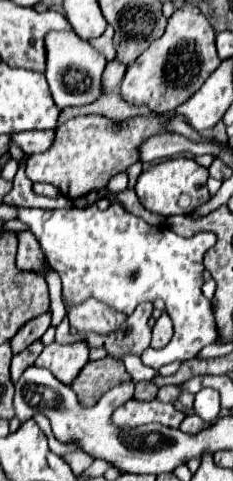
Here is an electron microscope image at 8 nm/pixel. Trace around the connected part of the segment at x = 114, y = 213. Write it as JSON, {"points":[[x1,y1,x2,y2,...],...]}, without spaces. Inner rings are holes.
{"points":[[111,203,107,211,99,211,97,205,89,209,17,209,19,221,27,223,33,231,33,235,39,239,49,265,59,273,63,281,63,301,65,303,81,303,87,297,95,297,103,301,105,305,113,307,115,311,121,311,129,315,139,303,143,301,155,301,163,299,167,307,167,315,171,317,175,325,175,335,163,349,145,349,141,355,143,365,153,367,159,371,159,367,173,363,173,361,187,361,201,351,201,347,215,341,217,329,215,329,215,317,211,311,209,299,203,297,201,285,203,285,203,255,205,251,215,243,213,233,197,233,191,239,179,237,169,227,153,227,145,223,143,219,131,215,125,211,119,203]]}

